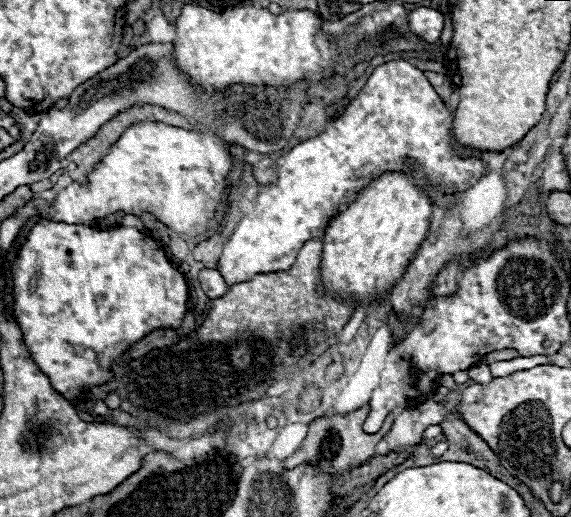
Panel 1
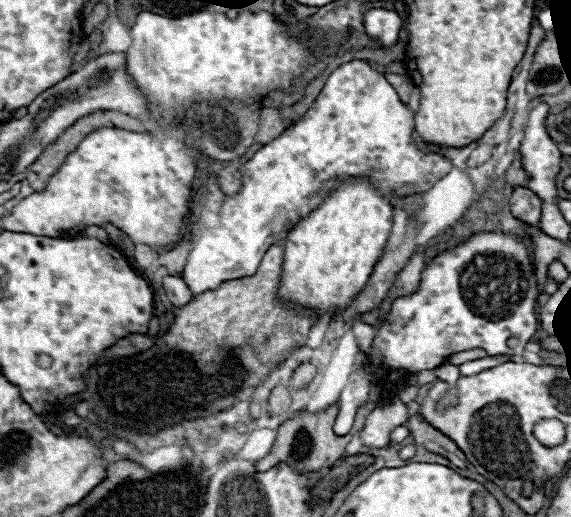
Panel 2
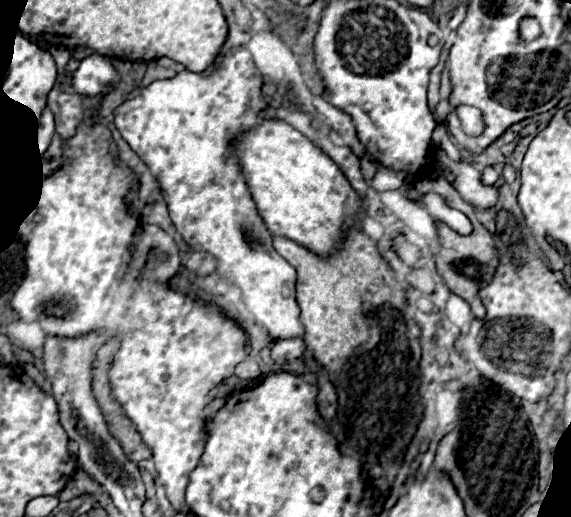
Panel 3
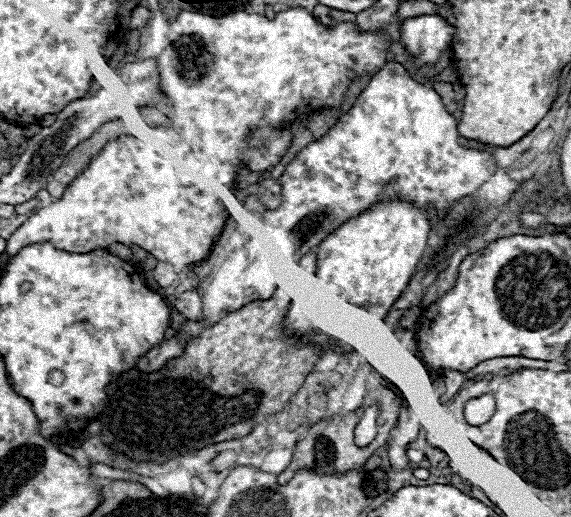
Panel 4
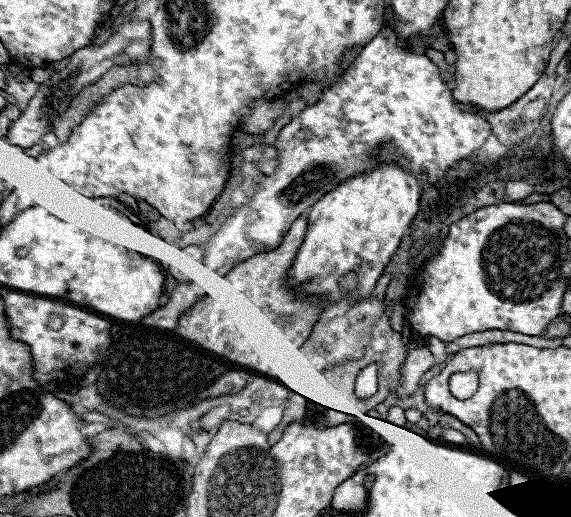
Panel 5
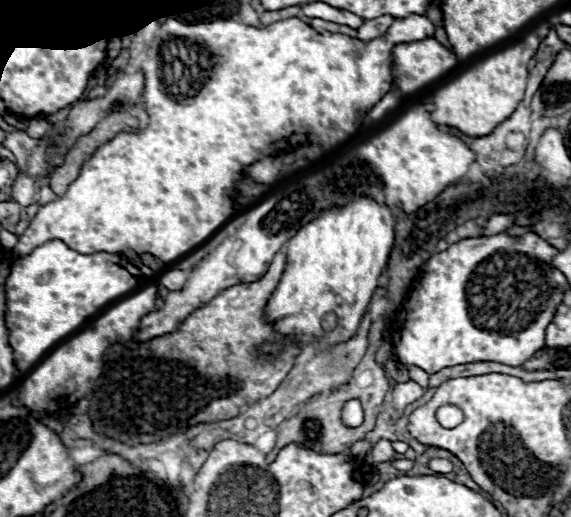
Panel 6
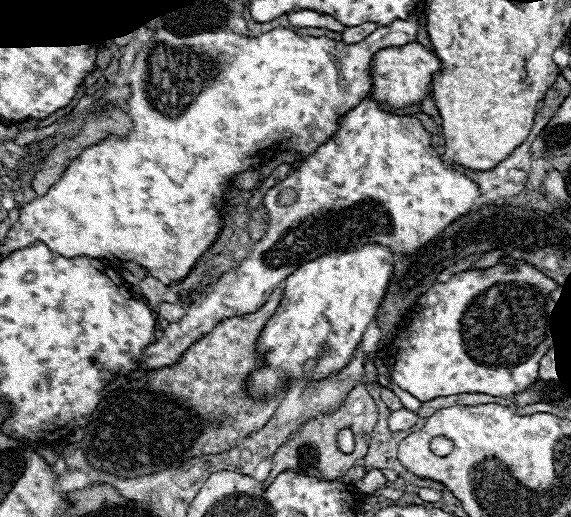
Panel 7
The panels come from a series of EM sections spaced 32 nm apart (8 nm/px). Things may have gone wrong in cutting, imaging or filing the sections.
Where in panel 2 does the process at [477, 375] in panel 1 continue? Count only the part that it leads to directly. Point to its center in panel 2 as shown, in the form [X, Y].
[448, 372]

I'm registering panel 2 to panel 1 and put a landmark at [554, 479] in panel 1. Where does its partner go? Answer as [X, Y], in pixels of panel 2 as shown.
[525, 476]

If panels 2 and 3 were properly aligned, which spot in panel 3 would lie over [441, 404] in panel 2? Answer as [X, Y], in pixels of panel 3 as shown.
[471, 125]

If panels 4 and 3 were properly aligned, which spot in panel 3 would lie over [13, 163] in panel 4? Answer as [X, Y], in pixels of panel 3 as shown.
[105, 491]

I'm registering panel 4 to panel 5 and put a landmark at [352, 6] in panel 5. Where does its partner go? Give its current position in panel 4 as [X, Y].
[358, 41]

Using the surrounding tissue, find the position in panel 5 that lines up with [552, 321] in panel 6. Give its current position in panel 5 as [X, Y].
[567, 288]

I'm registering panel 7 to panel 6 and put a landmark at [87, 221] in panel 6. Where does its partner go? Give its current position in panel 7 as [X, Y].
[69, 223]

